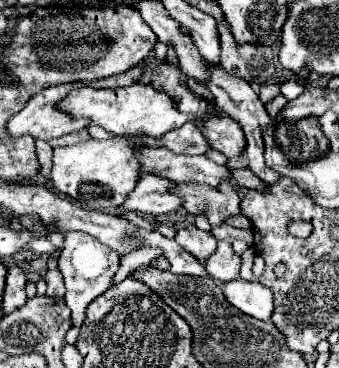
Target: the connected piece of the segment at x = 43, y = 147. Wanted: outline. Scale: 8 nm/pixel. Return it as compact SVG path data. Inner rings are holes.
M37 139L35 142L36 154L40 163L40 173L45 178L48 178L52 168L53 148L47 141Z

